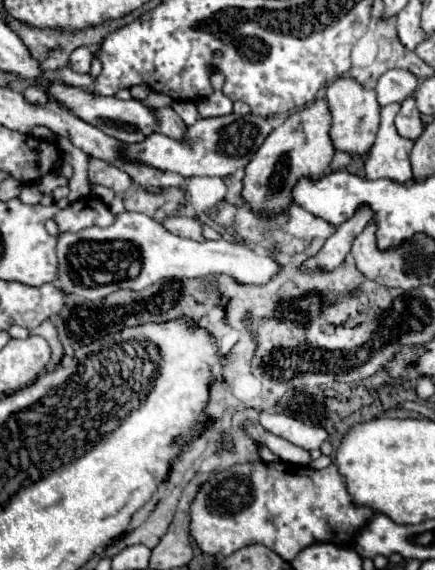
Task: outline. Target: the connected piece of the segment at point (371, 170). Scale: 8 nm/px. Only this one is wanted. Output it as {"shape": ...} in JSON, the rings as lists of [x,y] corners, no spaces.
{"shape":[[[400,104],[382,106],[380,114],[380,130],[376,136],[374,146],[366,158],[366,178],[390,178],[390,180],[412,180],[412,166],[410,166],[410,150],[414,140],[402,138],[394,128],[394,116],[398,114]]]}

